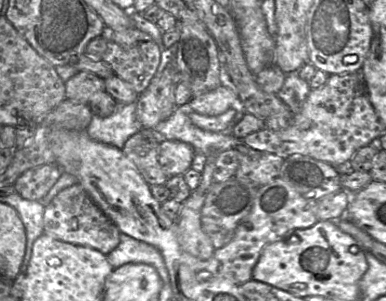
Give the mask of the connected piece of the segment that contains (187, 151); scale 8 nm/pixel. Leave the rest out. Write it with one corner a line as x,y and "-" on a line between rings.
164,140
158,146
158,162
169,177
183,175
191,168
195,156
193,147
178,140

